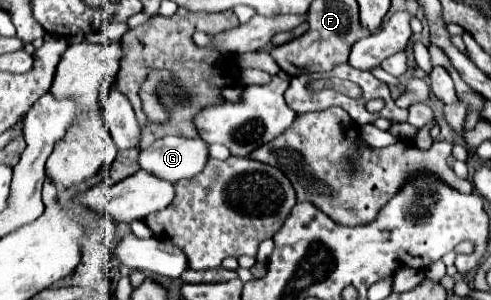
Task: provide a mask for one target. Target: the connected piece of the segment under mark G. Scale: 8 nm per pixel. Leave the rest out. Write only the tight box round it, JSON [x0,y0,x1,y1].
[139,137,209,181]

